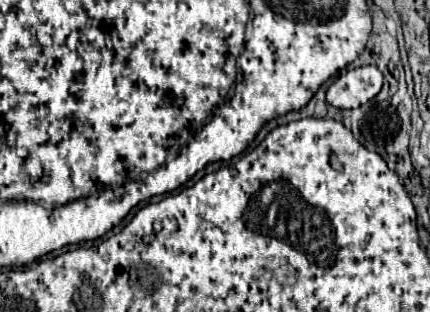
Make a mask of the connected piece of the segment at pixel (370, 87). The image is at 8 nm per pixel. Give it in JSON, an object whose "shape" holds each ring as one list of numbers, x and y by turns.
{"shape":[[360,66,340,74,326,90,326,102,334,108,358,108,372,100,382,88,384,76,378,66]]}

